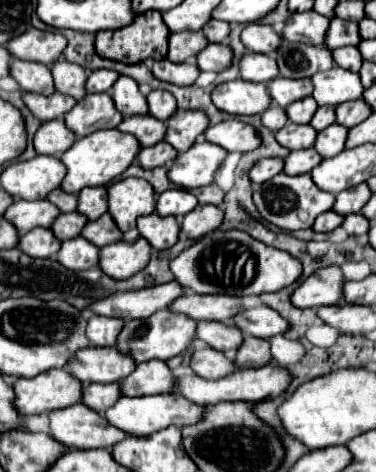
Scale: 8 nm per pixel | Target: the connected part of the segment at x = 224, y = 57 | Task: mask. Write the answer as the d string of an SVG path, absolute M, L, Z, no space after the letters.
M211 43L197 55L197 65L201 71L221 73L227 67L231 67L231 61L233 61L233 51L227 43Z

